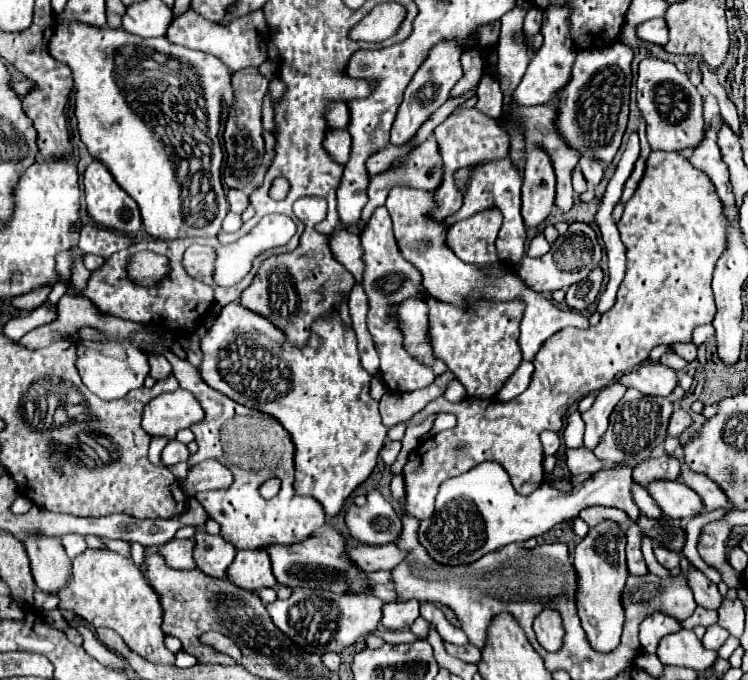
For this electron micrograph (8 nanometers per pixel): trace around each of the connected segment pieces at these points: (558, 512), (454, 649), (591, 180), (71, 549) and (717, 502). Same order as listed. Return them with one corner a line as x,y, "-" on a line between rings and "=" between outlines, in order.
484,462
440,486
436,496
436,512
420,522
420,544
434,560
448,566
458,566
476,562
480,556
506,544
540,536
558,522
580,514
580,510
588,506
616,506
634,522
634,518
640,518
640,510
630,496
630,484
630,464
612,464
576,484
570,492
560,492
548,484
542,484
534,494
518,496
506,470
496,462
=
444,642
444,648
446,648
452,656
456,656
456,658
460,658
460,660
464,660
464,662
470,662
470,664
476,664
476,662
480,662
480,658
482,658
482,652
480,652
476,646
472,646
472,644
456,646
456,644
=
580,158
580,168
582,168
582,174
588,180
588,184
596,186
602,180
604,168
600,162
596,162
596,158
=
64,534
60,538
60,542
62,542
62,546
64,546
64,550
66,550
68,556
78,556
78,554
82,554
86,550
86,540
82,536
=
682,470
680,478
684,480
684,484
688,488
692,488
702,498
702,504
704,504
706,512
716,510
716,508
732,508
728,504
726,496
722,494
722,490
706,474
698,474
698,472
692,472
692,470

